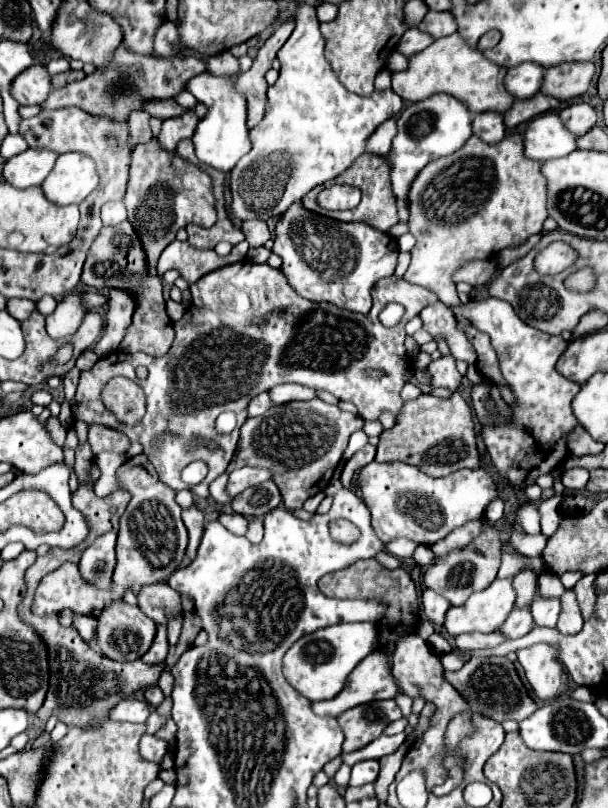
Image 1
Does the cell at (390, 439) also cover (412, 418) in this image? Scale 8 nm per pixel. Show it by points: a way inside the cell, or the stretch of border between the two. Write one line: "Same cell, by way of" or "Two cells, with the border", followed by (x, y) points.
Same cell, by way of (401, 428)

